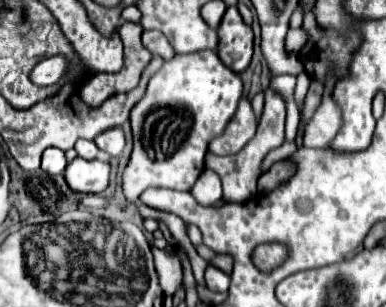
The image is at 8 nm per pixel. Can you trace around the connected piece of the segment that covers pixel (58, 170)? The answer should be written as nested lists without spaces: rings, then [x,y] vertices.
[[[48,148],[42,154],[42,170],[56,176],[56,174],[64,174],[66,170],[66,156],[62,150],[58,148]]]

